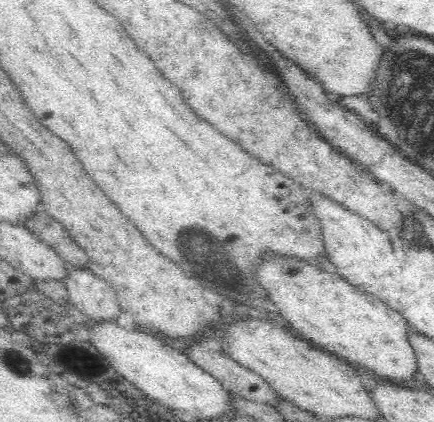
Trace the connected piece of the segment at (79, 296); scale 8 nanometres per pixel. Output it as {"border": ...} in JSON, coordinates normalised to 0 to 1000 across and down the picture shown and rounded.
{"border":[[[157,633],[161,659],[147,671],[159,687],[161,718],[191,744],[203,763],[244,768],[265,763],[281,732],[267,692],[212,642]]]}

